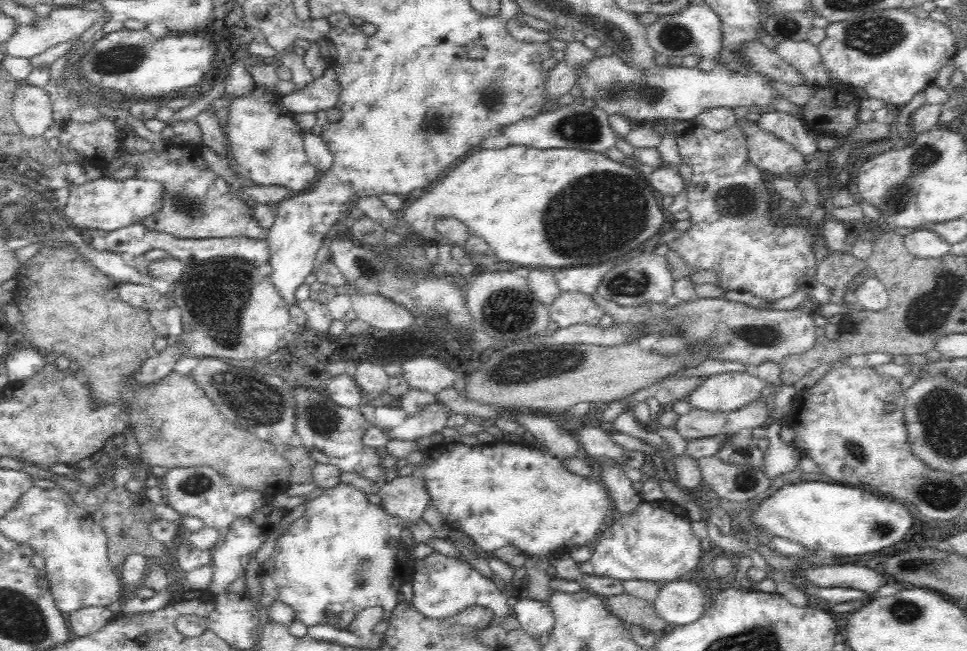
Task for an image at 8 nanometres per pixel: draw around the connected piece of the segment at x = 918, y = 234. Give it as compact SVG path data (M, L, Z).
M916 228L903 236L906 250L916 258L942 258L949 253L950 244L927 228Z

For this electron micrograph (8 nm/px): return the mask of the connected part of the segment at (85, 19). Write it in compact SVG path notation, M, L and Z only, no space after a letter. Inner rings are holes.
M76 6L53 8L48 16L37 17L37 20L27 25L17 25L13 35L3 46L6 56L10 58L27 58L32 59L48 48L52 48L57 44L71 40L80 36L87 28L90 28L100 17L112 17L95 7L78 8Z

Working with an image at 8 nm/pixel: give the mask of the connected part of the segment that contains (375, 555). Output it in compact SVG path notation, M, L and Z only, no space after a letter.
M342 482L330 490L312 495L302 516L275 542L269 557L259 564L263 594L291 606L295 618L307 627L326 625L348 630L351 622L363 611L380 608L382 617L374 625L374 632L384 635L389 628L390 616L401 592L400 586L406 578L404 570L400 572L400 562L404 556L401 534L407 523L389 515L384 507L370 503L368 495L356 485Z

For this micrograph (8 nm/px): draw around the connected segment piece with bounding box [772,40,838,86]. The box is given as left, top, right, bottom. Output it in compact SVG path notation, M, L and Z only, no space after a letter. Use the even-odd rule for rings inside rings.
M782 40L782 42L776 43L776 46L774 46L772 51L776 53L784 63L798 71L804 85L823 85L831 83L832 81L836 81L836 83L838 83L837 80L829 78L824 65L822 65L822 61L820 61L820 53L818 53L816 45L812 45L805 40Z

